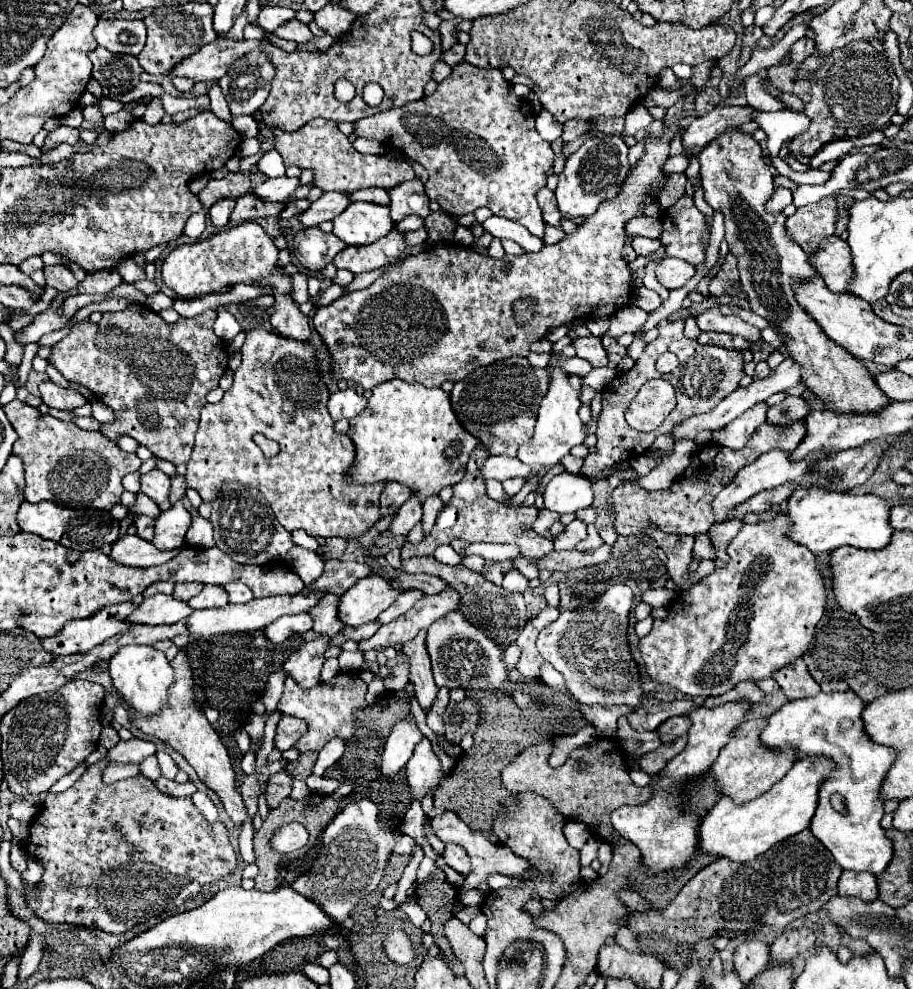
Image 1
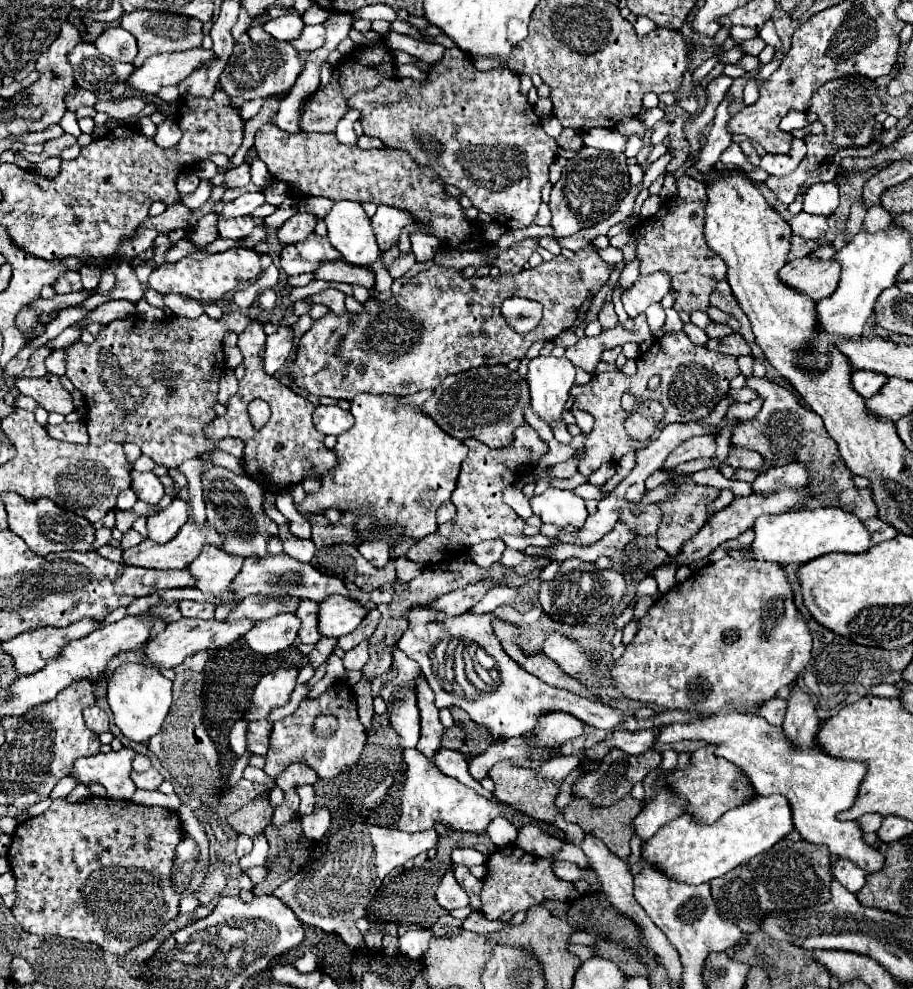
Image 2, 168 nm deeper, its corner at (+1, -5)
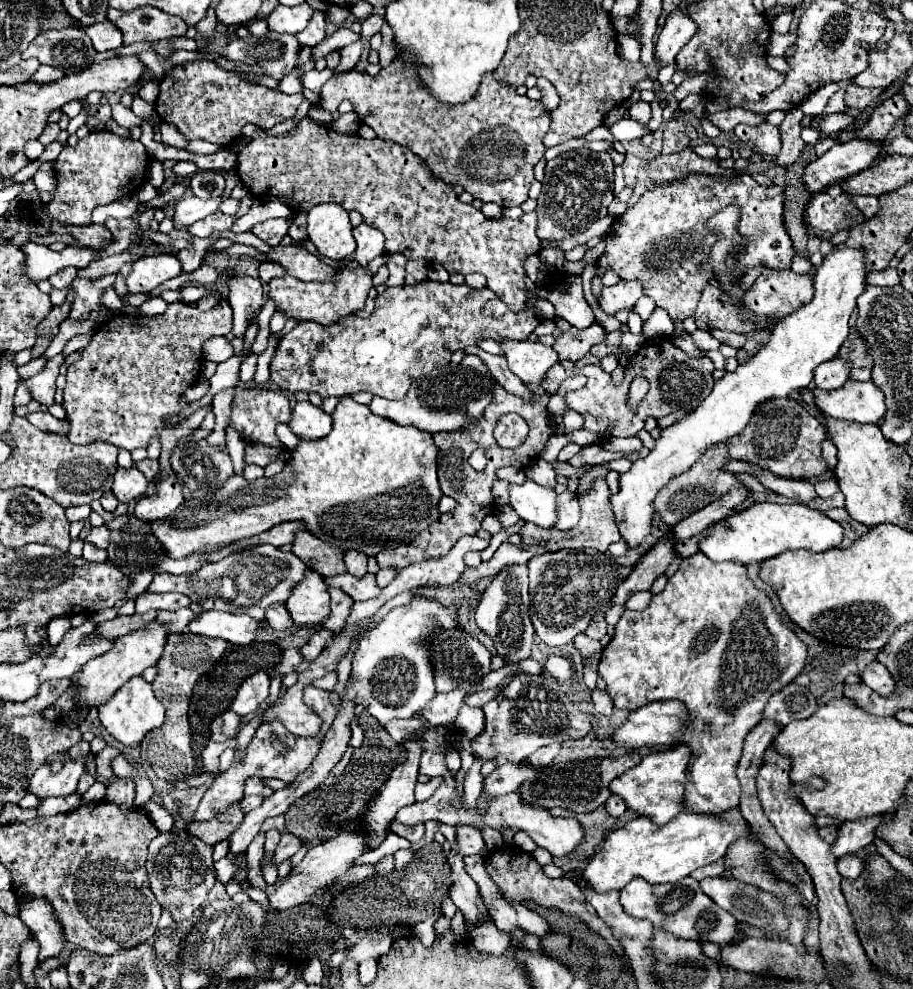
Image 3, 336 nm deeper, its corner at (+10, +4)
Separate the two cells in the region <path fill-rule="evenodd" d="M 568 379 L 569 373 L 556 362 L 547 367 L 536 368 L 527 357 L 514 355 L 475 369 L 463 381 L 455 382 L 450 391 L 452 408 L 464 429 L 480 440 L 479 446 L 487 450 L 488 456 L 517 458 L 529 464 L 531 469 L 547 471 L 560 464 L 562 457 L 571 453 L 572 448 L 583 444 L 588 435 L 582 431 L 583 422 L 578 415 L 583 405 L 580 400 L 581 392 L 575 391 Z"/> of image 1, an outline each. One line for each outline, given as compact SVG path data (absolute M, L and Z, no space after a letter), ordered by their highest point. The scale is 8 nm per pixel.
M514 355L475 369L463 381L455 382L450 391L452 408L464 429L480 440L479 446L487 450L488 456L517 458L520 446L534 436L537 411L550 384L549 366L536 368L527 357Z
M550 363L549 370L551 372L551 384L537 411L534 436L529 443L521 445L517 453L519 461L529 464L531 469L543 471L560 464L562 457L571 453L572 448L583 444L588 435L582 431L583 422L578 415L579 409L583 405L580 400L581 392L575 391L571 387L568 383L569 373L558 363Z

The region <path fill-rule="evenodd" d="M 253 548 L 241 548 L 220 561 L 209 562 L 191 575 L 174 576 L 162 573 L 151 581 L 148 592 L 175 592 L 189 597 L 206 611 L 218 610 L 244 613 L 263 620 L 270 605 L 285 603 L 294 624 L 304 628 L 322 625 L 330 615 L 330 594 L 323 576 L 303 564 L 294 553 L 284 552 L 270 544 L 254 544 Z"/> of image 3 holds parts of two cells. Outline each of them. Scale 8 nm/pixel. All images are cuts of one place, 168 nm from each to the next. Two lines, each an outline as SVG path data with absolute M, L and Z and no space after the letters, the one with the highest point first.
M257 543L254 545L249 549L244 546L220 561L209 562L191 575L174 576L162 573L151 581L148 592L175 592L189 597L206 611L244 613L254 617L255 620L263 620L270 605L285 603L294 586L303 581L312 568L303 564L294 553L284 552L274 545Z
M314 570L307 573L303 581L294 586L285 602L294 624L301 628L321 626L324 620L328 619L331 612L328 589L323 576L319 576Z

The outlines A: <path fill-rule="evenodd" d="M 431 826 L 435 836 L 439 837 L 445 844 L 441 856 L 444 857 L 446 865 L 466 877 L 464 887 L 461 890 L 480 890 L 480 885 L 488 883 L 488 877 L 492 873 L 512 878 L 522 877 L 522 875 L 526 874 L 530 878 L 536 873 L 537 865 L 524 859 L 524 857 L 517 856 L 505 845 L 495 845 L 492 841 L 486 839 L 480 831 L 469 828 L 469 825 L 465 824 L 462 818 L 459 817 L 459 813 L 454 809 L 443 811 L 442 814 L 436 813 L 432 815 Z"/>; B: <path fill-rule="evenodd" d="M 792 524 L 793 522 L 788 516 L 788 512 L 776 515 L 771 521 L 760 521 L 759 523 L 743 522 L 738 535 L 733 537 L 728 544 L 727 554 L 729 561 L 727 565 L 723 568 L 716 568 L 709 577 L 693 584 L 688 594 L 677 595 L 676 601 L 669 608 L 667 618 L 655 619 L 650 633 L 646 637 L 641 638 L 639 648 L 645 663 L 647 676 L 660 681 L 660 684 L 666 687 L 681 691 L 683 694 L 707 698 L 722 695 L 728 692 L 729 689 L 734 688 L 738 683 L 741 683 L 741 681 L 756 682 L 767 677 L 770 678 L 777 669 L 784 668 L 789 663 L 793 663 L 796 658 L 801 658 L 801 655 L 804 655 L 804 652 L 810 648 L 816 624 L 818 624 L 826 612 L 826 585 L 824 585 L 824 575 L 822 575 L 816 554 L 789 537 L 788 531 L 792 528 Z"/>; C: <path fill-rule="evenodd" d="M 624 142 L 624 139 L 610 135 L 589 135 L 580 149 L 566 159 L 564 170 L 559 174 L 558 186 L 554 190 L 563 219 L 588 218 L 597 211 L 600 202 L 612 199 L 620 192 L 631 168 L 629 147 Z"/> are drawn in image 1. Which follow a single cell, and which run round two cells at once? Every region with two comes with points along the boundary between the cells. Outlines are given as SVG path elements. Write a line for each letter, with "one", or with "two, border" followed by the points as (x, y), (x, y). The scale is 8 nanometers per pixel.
A: two, border (444, 843), (449, 841), (456, 842), (467, 854), (470, 861), (470, 871), (466, 876)
B: one
C: one

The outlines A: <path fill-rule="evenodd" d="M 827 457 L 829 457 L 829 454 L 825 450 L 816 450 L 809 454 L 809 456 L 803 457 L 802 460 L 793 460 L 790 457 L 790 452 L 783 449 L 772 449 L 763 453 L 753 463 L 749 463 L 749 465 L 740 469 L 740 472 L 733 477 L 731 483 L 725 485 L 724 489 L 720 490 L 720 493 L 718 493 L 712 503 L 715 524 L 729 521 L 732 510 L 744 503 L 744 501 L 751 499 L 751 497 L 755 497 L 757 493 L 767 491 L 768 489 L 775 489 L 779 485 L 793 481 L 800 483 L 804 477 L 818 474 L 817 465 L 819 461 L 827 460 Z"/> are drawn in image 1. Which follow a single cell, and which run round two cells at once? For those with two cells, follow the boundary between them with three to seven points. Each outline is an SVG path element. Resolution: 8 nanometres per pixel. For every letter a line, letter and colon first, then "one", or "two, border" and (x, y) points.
A: one

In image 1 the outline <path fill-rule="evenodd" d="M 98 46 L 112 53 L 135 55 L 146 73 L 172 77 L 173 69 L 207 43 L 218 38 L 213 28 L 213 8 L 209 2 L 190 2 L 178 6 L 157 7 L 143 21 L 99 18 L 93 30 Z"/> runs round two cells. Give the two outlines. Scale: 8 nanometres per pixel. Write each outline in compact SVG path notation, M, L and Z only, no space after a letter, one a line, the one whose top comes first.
M190 2L178 6L157 7L144 18L147 29L146 46L137 56L146 73L155 77L172 77L173 69L194 53L200 52L207 43L218 38L213 28L213 8L209 2Z
M99 18L93 34L98 46L112 53L138 56L146 46L147 29L144 20Z

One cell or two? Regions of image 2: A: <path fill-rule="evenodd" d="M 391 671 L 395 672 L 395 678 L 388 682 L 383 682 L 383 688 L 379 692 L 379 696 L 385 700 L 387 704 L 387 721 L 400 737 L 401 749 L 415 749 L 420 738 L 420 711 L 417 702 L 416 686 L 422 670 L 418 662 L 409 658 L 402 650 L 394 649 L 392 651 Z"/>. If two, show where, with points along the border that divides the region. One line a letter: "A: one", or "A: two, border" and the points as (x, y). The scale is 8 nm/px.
A: one

